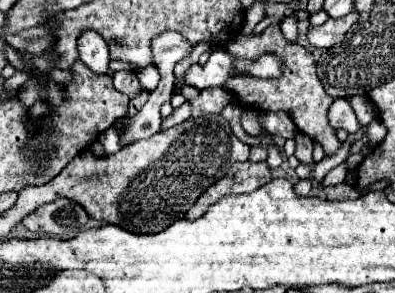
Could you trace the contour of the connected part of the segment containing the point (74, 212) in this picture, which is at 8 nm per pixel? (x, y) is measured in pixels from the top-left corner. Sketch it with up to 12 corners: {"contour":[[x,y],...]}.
{"contour":[[71,199],[41,205],[25,219],[39,235],[75,237],[89,221]]}

